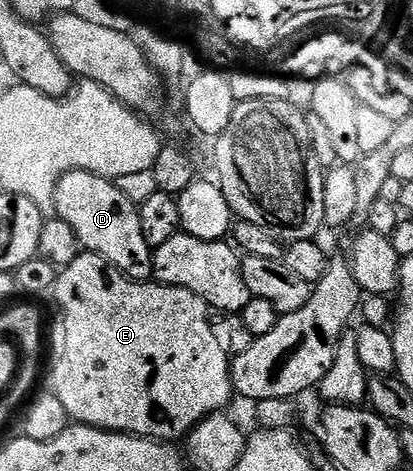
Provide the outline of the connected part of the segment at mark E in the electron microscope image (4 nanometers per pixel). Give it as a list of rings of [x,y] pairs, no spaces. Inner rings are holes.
[[[81,253],[73,265],[62,268],[55,280],[53,292],[55,303],[59,306],[59,316],[55,324],[49,327],[49,347],[51,343],[51,383],[50,390],[65,405],[65,413],[68,420],[84,427],[96,427],[102,431],[118,431],[125,435],[137,435],[148,439],[160,441],[179,441],[190,435],[192,429],[203,419],[210,415],[222,412],[233,400],[231,390],[231,364],[225,349],[217,345],[217,337],[213,337],[211,328],[213,319],[209,314],[209,308],[201,297],[189,293],[184,287],[164,287],[163,284],[154,281],[136,281],[127,278],[112,263],[106,263],[100,255]]]

